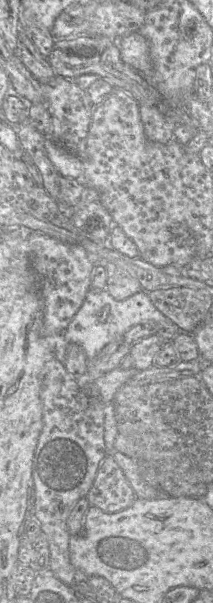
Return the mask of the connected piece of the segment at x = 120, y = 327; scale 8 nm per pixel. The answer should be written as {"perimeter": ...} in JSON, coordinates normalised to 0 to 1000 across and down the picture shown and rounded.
{"perimeter":[[[423,479],[385,507],[291,554],[300,572],[305,569],[376,572],[413,599],[427,600],[502,570],[573,562],[615,542],[700,532],[742,537],[812,537],[718,506],[681,481],[662,481],[587,498],[554,499],[498,479]]]}

